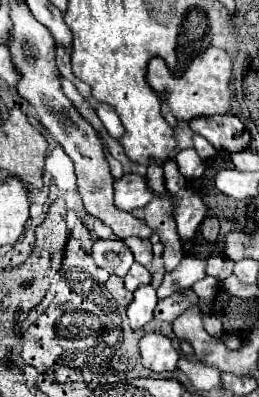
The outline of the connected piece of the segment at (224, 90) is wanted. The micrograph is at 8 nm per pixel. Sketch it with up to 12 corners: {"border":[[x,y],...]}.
{"border":[[209,47],[183,75],[161,57],[147,83],[179,121],[229,113],[231,57]]}

